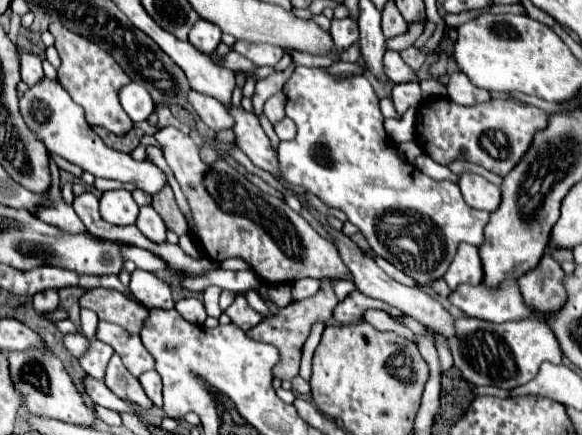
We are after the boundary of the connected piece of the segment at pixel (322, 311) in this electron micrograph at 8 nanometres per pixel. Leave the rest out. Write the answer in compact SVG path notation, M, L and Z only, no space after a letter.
M322 279L320 283L320 291L304 301L294 301L290 303L288 307L280 309L280 313L276 315L276 319L268 317L264 319L262 323L258 323L256 327L252 327L246 335L256 339L256 341L262 341L262 343L270 343L274 345L278 351L280 351L280 359L276 365L274 365L274 377L286 381L286 379L294 379L298 375L298 369L300 369L300 357L302 357L302 345L310 333L310 327L316 319L320 321L330 321L333 317L333 310L339 303L334 291L332 291L332 281L330 279Z

